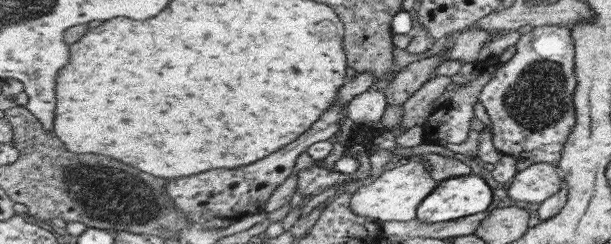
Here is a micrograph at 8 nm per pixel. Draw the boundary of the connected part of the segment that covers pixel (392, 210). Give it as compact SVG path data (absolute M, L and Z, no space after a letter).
M410 158L406 164L382 171L374 181L360 186L351 199L351 210L356 215L373 217L382 225L388 221L412 221L417 218L417 209L438 186L428 163Z

